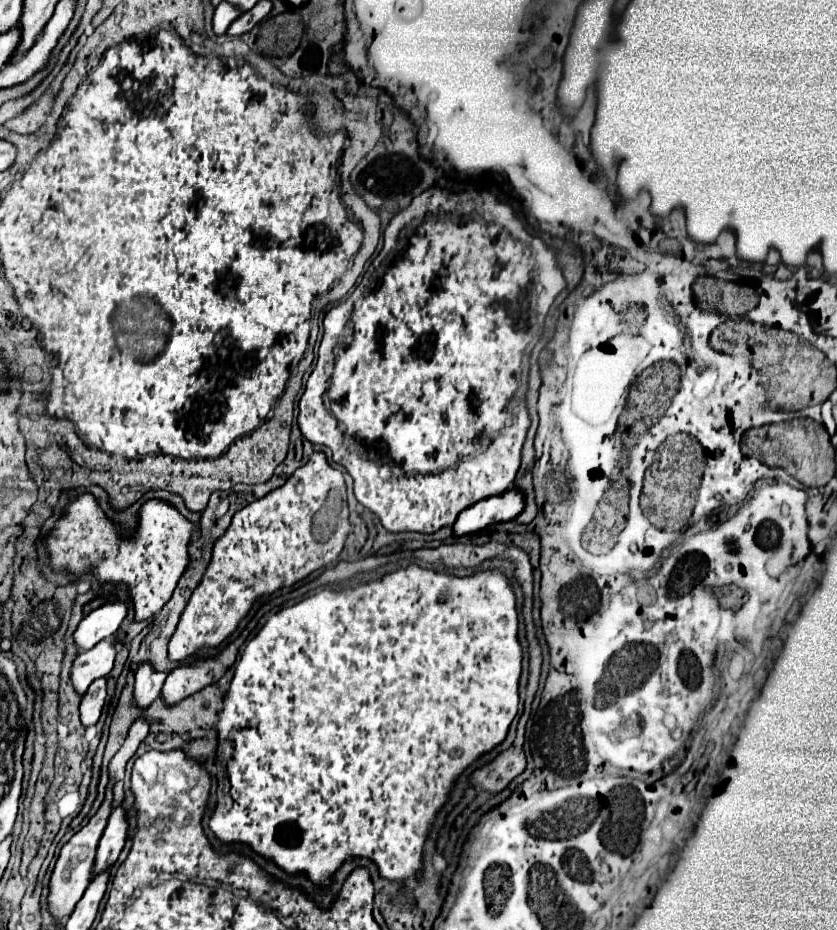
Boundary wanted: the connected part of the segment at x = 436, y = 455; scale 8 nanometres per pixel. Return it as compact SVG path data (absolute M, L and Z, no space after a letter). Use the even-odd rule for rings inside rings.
M430 188L430 190L422 192L420 196L416 196L412 200L410 208L406 208L404 212L394 216L394 220L388 224L388 228L384 231L383 249L372 261L359 286L346 302L328 310L324 316L324 335L318 349L316 368L312 370L312 374L307 380L304 396L300 398L300 406L298 406L300 408L298 426L300 426L302 434L312 444L328 446L332 450L334 462L346 466L346 470L354 478L354 494L356 494L358 502L362 506L366 506L370 512L374 512L388 532L432 534L432 532L440 530L442 526L452 526L456 516L462 510L474 506L476 502L480 502L484 498L504 494L516 476L516 470L520 466L520 450L522 450L526 430L528 430L524 396L528 390L530 353L541 339L546 314L549 313L554 298L566 286L562 272L556 264L554 250L546 248L542 240L522 240L522 234L524 234L524 230L516 222L516 216L510 210L510 206L500 204L490 194L462 192L458 196L458 194L444 194L438 188ZM344 434L350 434L350 438L360 440L362 448L356 448L356 446L350 448L346 444ZM482 434L486 434L490 438L486 444L478 444ZM392 468L402 468L402 472L438 472L438 468L446 468L446 470L442 470L438 474L418 474L418 476L400 474L400 476L396 476Z

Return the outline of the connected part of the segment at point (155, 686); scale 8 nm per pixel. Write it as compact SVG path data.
M146 662L144 666L140 666L136 670L136 684L134 684L134 704L142 710L146 710L158 696L160 696L160 688L162 682L168 674L164 672L152 672L150 664Z

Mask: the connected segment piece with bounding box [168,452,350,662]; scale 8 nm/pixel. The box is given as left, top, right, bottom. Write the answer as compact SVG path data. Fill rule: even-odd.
M314 452L312 458L300 466L284 486L238 510L228 530L214 542L212 558L202 574L200 588L190 596L168 642L168 658L184 662L202 648L218 648L238 628L258 598L272 594L286 584L292 586L314 570L332 564L340 556L348 534L350 518L344 476L328 464L324 452ZM332 490L340 494L342 510L338 514L336 530L318 540L314 534L314 516L324 506Z

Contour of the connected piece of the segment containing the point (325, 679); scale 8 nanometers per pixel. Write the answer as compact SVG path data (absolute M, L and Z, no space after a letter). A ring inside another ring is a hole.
M410 566L392 572L382 580L360 584L354 590L334 592L324 588L318 594L270 616L264 628L246 642L242 660L236 664L236 674L226 694L226 704L222 706L222 712L218 712L219 748L226 738L234 740L234 758L222 768L225 771L222 773L228 775L232 802L223 802L224 794L218 785L217 805L210 816L210 830L226 844L250 844L254 852L272 858L290 874L306 872L314 884L328 884L336 868L348 856L372 858L380 868L380 876L390 880L400 882L408 876L418 876L418 870L422 868L422 844L436 812L446 802L454 780L480 754L492 750L506 738L508 726L518 712L522 650L516 634L518 614L514 592L506 576L496 570L478 572L468 578L454 578ZM252 718L256 720L256 726L248 726ZM234 728L238 728L236 734L232 734Z

